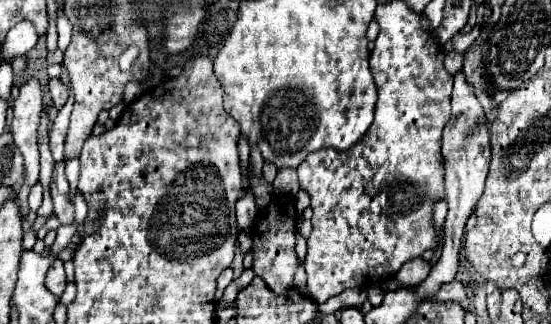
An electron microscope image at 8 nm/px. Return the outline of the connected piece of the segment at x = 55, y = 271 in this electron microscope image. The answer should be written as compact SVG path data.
M57 257L55 263L51 265L49 273L47 273L47 279L45 279L45 287L55 295L55 297L61 297L61 293L65 291L65 271L63 271L63 261Z

